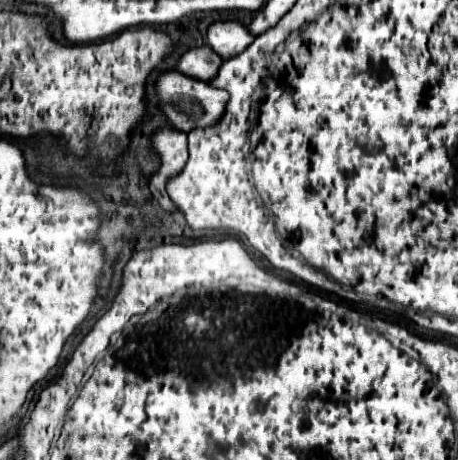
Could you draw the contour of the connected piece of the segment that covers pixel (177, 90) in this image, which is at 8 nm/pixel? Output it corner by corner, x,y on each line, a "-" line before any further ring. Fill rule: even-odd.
180,72
160,74
154,82
154,88
156,88
156,96
158,96
158,102
166,120
172,124
172,128
182,130
182,132
190,132
192,128
214,124
214,120
222,116
222,108
226,106
226,100
228,100
226,92
210,88
208,82
184,76

